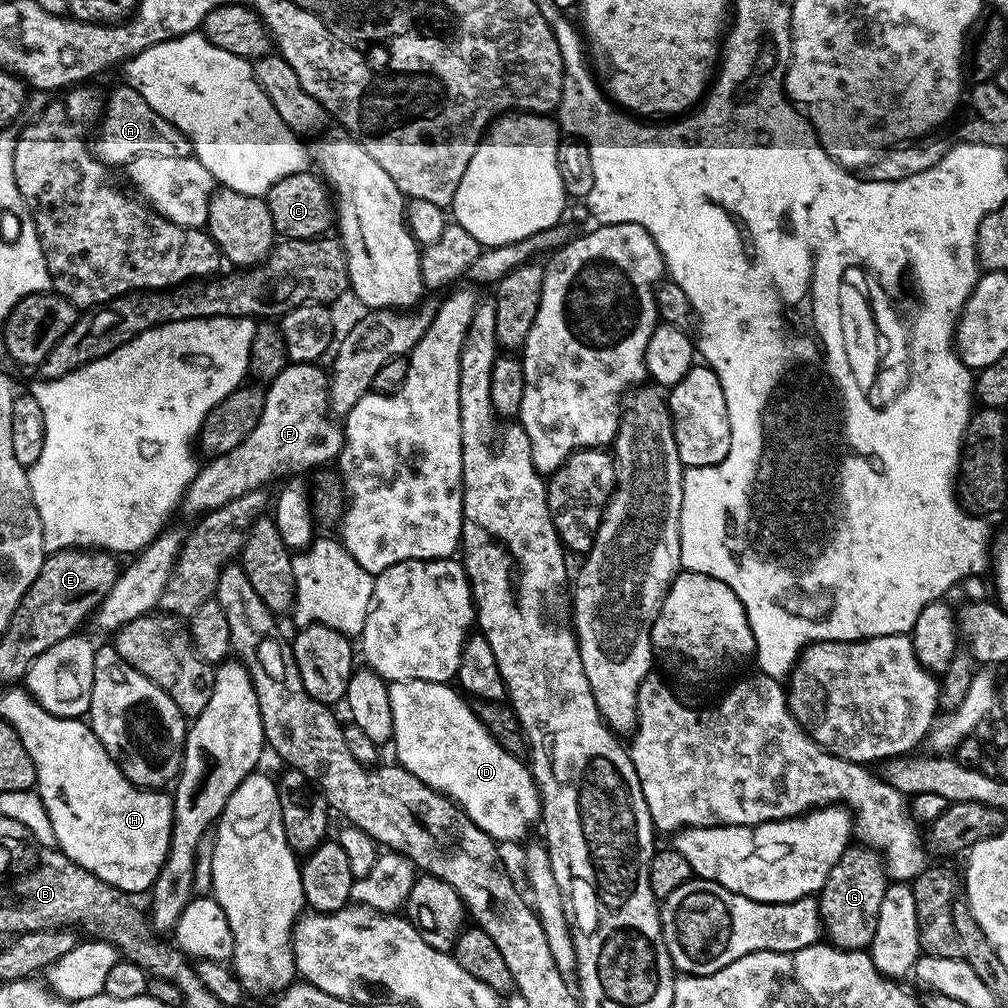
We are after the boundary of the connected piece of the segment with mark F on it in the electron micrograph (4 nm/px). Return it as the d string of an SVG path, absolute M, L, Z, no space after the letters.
M319 363L289 366L282 370L282 374L278 374L278 378L270 381L264 394L262 418L258 418L258 426L250 430L246 442L234 446L234 450L226 454L211 457L207 461L209 464L197 471L184 492L182 508L193 518L226 506L226 502L242 498L242 494L263 489L268 486L264 484L270 483L287 468L292 472L298 471L304 460L312 464L315 460L332 462L337 459L340 447L344 444L344 433L335 419L328 420L330 376L320 367Z

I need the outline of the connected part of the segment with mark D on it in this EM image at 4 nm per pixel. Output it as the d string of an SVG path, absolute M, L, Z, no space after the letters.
M393 680L389 683L390 710L394 714L392 740L396 744L395 759L399 767L464 809L465 814L492 840L520 840L542 820L540 791L536 788L531 767L521 757L502 750L500 743L488 733L488 727L476 716L475 707L471 703L468 705L469 701L452 687L451 683L421 680Z

